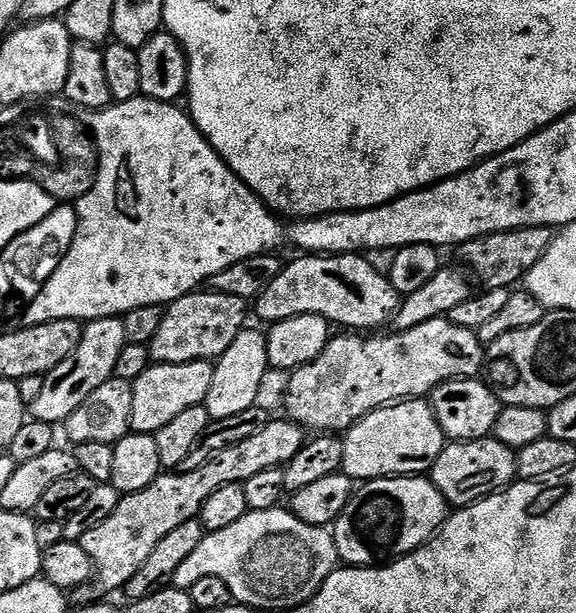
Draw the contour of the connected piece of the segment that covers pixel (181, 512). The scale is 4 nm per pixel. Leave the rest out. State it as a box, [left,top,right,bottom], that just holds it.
[79,419,306,595]

